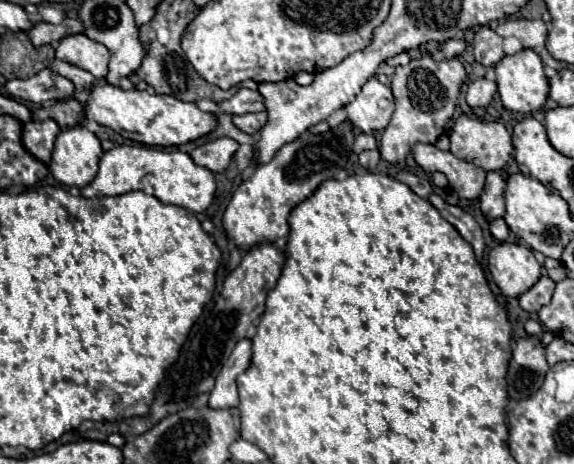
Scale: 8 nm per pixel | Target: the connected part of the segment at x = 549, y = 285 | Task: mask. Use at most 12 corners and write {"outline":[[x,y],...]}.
{"outline":[[542,276],[518,300],[526,312],[550,304],[556,284]]}

